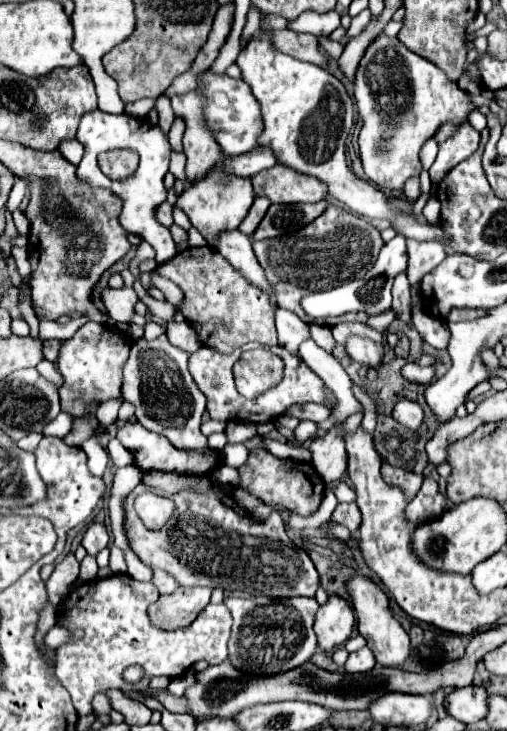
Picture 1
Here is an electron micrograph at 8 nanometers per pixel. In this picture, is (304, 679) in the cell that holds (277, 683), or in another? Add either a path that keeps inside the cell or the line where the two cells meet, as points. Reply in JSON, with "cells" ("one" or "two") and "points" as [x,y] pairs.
{"cells":"one","points":[[279,681]]}

